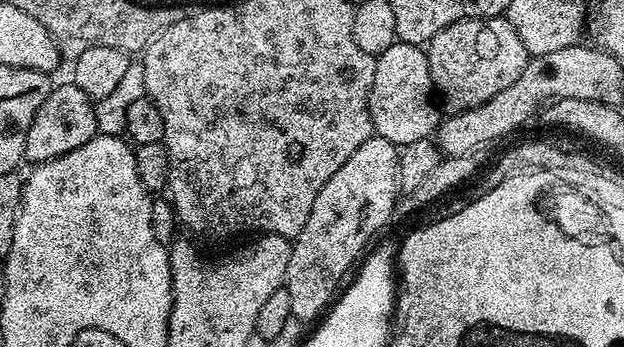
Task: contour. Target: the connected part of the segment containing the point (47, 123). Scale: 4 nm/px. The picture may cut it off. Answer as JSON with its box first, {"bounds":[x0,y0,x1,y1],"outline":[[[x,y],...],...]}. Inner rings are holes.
{"bounds":[24,81,98,164],"outline":[[[73,81],[52,86],[49,97],[45,97],[41,109],[37,109],[37,117],[33,117],[33,125],[29,125],[29,133],[25,133],[24,160],[28,164],[53,161],[65,153],[71,153],[85,141],[89,141],[98,132],[96,104]]]}

